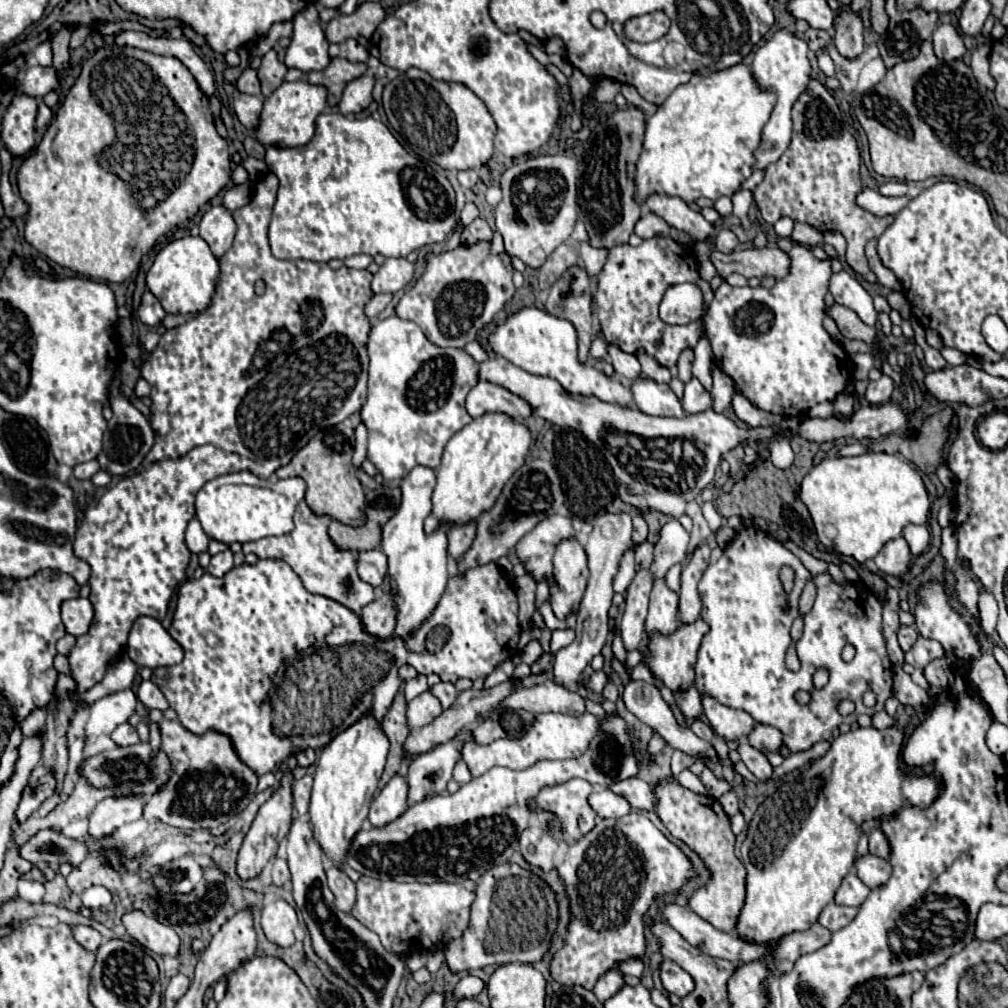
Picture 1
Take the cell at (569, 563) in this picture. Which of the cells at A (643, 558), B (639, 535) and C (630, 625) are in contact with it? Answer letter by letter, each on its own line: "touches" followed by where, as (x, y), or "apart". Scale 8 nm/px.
A: apart
B: apart
C: apart

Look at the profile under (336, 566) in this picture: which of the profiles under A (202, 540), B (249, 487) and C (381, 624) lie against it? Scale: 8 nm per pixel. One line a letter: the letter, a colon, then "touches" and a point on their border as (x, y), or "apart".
A: apart
B: touches (283, 533)
C: touches (368, 603)

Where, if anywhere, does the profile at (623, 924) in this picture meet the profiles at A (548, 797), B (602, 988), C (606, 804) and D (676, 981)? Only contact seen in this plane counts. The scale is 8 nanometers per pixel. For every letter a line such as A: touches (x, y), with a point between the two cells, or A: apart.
A: touches (590, 830)
B: touches (599, 977)
C: touches (614, 817)
D: apart

